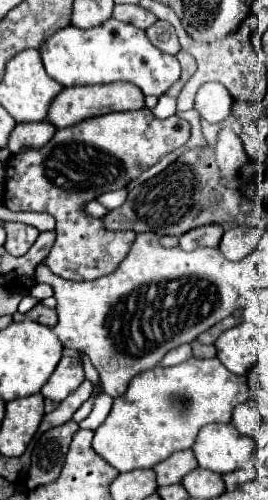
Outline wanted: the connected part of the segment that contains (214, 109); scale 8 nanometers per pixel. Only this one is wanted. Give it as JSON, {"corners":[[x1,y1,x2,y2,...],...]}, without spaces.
{"corners":[[205,83,195,95,195,109,207,123,223,123,231,117,233,99,221,83]]}

